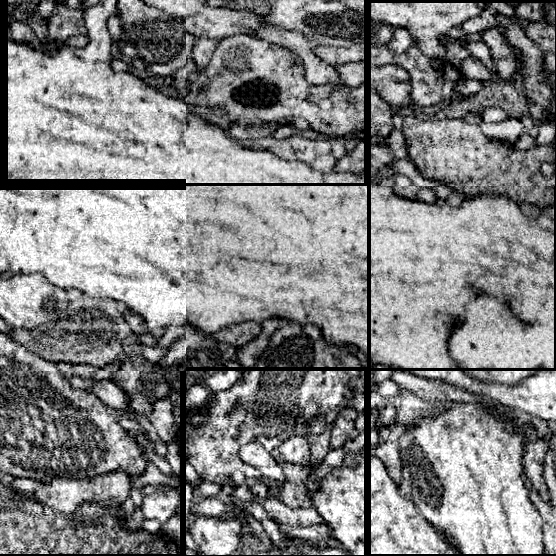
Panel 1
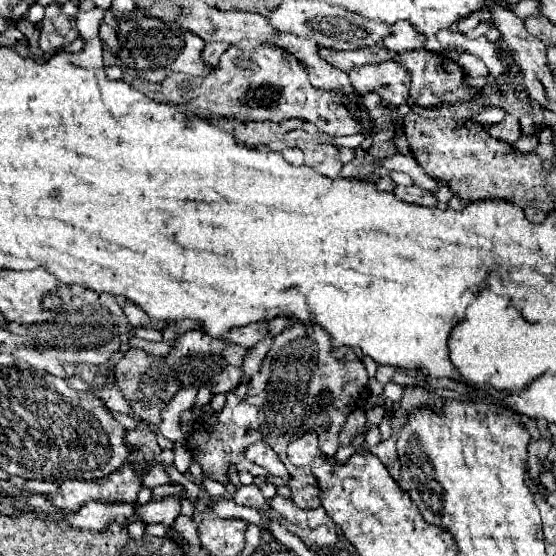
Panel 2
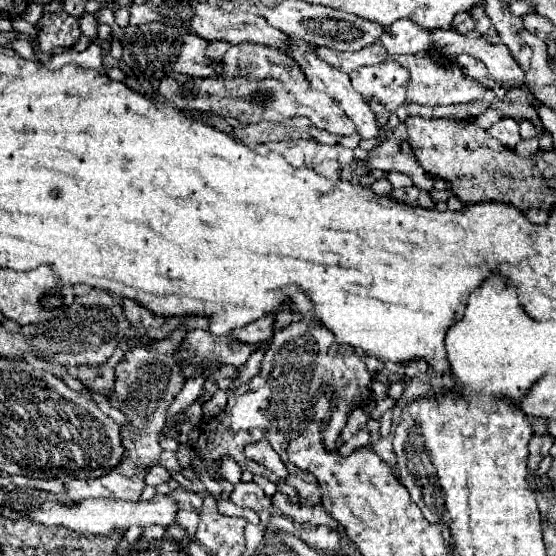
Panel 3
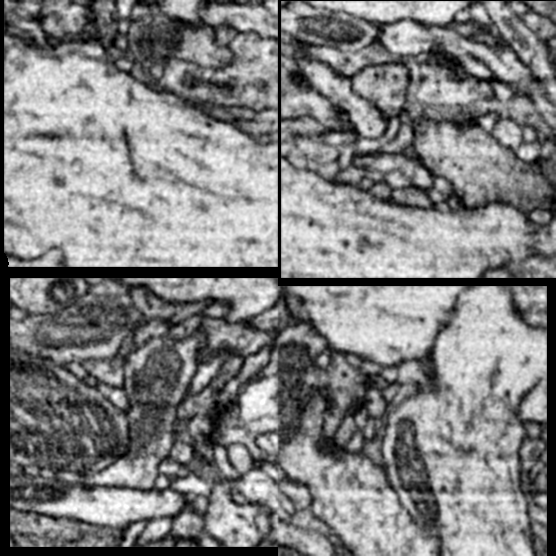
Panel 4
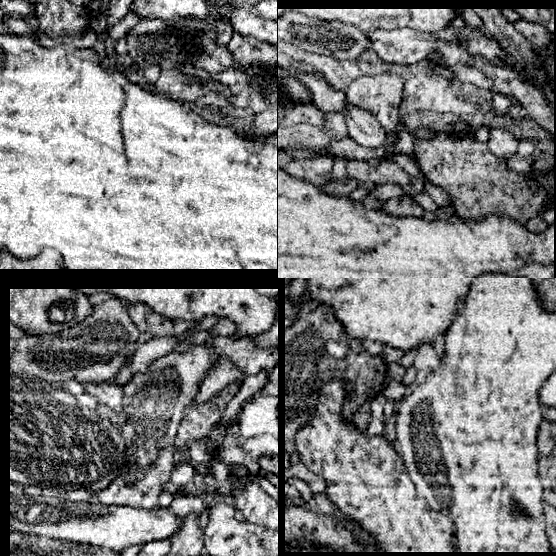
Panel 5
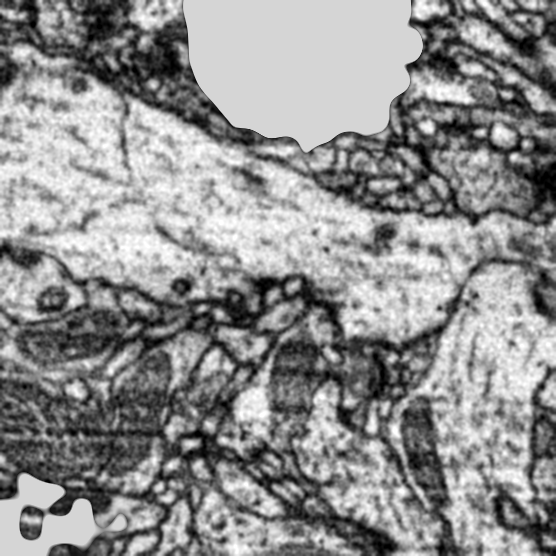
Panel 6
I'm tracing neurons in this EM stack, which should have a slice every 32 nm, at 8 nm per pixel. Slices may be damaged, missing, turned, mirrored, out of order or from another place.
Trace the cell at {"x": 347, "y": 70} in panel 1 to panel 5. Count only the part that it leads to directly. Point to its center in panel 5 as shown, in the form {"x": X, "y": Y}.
{"x": 382, "y": 94}

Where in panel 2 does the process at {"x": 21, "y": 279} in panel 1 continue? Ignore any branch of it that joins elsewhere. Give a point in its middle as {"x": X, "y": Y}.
{"x": 27, "y": 298}

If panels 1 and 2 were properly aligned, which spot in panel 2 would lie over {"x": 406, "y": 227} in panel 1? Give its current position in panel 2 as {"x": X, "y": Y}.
{"x": 409, "y": 230}

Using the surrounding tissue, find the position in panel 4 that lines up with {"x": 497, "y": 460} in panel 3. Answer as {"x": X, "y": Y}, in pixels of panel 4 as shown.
{"x": 488, "y": 467}

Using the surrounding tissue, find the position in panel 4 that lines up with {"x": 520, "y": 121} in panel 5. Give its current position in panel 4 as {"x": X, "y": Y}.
{"x": 524, "y": 113}

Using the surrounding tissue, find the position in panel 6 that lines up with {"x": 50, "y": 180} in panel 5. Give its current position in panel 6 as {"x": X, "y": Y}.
{"x": 51, "y": 190}

